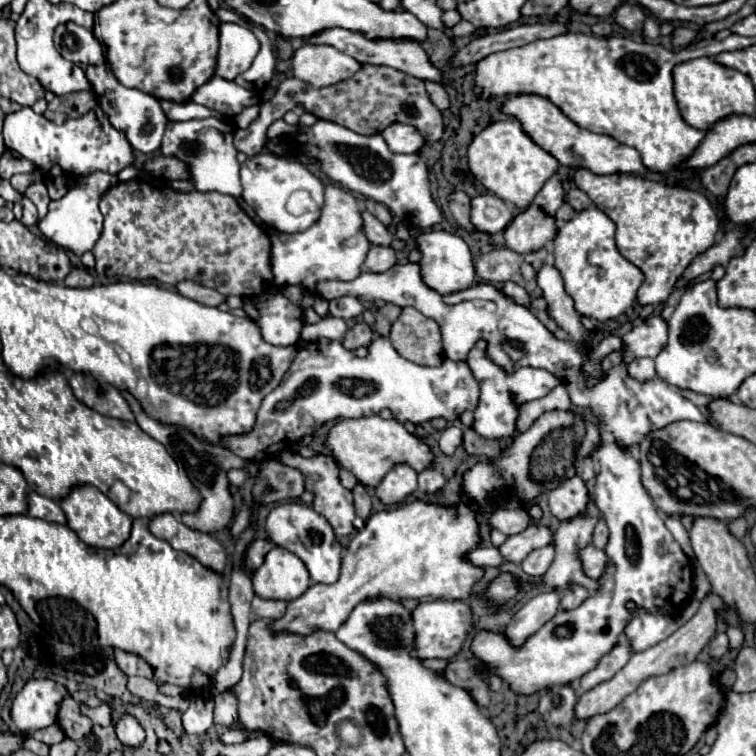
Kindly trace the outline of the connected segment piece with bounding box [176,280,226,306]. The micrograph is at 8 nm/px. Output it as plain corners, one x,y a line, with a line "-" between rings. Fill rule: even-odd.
182,280
182,282
176,286
176,290
178,290
182,296
186,296
186,298
190,298
190,300
196,300
196,302
200,302
200,304
206,304
206,306
218,306
220,302
226,300
226,298
224,298
220,292
216,292
214,288
206,288
206,286
202,286
202,284
192,282
192,280

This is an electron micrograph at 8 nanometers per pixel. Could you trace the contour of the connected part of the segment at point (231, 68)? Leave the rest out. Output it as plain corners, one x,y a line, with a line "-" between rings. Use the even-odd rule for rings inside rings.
220,24
220,50
216,74
234,80
238,74
246,72
260,50
256,36
238,24

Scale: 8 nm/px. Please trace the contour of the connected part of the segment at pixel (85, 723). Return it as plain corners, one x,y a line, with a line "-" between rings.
66,698
62,702
60,712
58,712
58,726
62,728
62,732
68,738
72,738
76,742
90,742
90,750
100,748
100,744
92,732
94,722
80,712
80,702
76,702
74,698

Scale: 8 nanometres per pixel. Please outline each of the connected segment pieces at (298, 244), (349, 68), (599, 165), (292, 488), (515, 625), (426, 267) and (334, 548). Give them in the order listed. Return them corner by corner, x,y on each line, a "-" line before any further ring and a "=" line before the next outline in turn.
338,184
326,186
326,202
322,206
322,214
316,224
312,224
304,232
286,234
280,230
274,230
270,234
272,240
272,274
274,284
288,286
296,284
302,290
308,290
316,294
318,282
324,280
340,280
350,282
356,276
360,276
360,268
368,256
370,242
364,234
364,218
358,208
358,202
354,196
350,196
348,190
344,190
=
302,44
292,56
294,76
316,86
332,86
350,78
362,64
326,44
=
512,94
506,96
506,100
500,106
502,114
514,116
516,120
522,122
524,132
548,154
552,154
562,166
570,168
588,168
594,174
614,174
614,172
624,172
624,174
644,174
646,168
642,166
638,150
624,146
616,142
610,136
604,134
594,134
590,130
580,128
574,124
564,112
554,106
548,98
536,96
536,94
=
266,460
260,466
252,492
260,504
300,498
304,494
304,476
278,460
=
552,590
552,592
536,594
526,604
522,604
520,610
512,616
504,636
514,648
522,648
524,640
536,634
558,612
558,606
560,606
558,592
=
430,230
430,232
422,232
416,236
416,246
422,254
422,258
418,262
422,280
432,290
436,290
440,294
452,294
452,292
470,288
474,284
474,276
476,276
474,260
472,260
468,244
460,236
456,236
448,230
=
300,502
276,504
268,514
266,532
276,546
290,550
306,564
314,584
318,584
318,582
334,584
338,580
342,548
340,548
340,542
332,530
332,526
328,524
328,520
324,520
324,516
320,516
314,508
300,504

